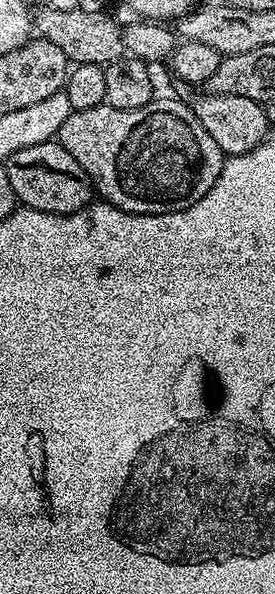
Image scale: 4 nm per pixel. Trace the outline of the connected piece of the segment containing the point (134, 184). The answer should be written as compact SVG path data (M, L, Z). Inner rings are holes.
M153 97L142 108L123 110L103 104L89 110L75 110L62 124L58 135L61 146L82 164L88 179L92 181L95 193L103 201L117 206L131 214L169 214L198 204L218 180L226 156L222 148L211 138L210 132L198 124L191 105L176 98Z

